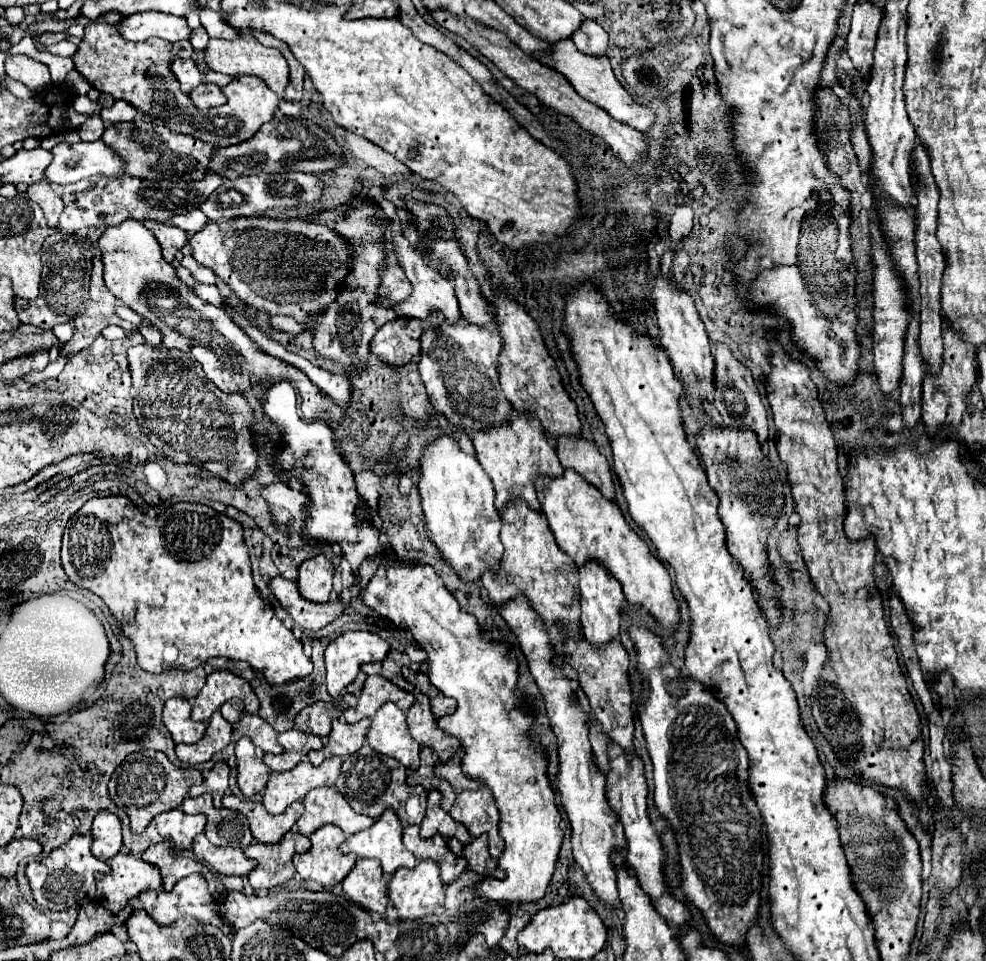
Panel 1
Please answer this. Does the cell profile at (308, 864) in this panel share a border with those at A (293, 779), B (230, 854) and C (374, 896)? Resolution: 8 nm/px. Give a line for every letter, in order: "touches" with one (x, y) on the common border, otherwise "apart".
A: apart
B: apart
C: touches (348, 872)

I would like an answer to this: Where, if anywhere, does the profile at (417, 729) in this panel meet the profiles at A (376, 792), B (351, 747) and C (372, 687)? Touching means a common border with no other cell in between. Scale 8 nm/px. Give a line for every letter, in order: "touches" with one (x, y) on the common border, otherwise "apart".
A: apart
B: apart
C: touches (412, 704)

